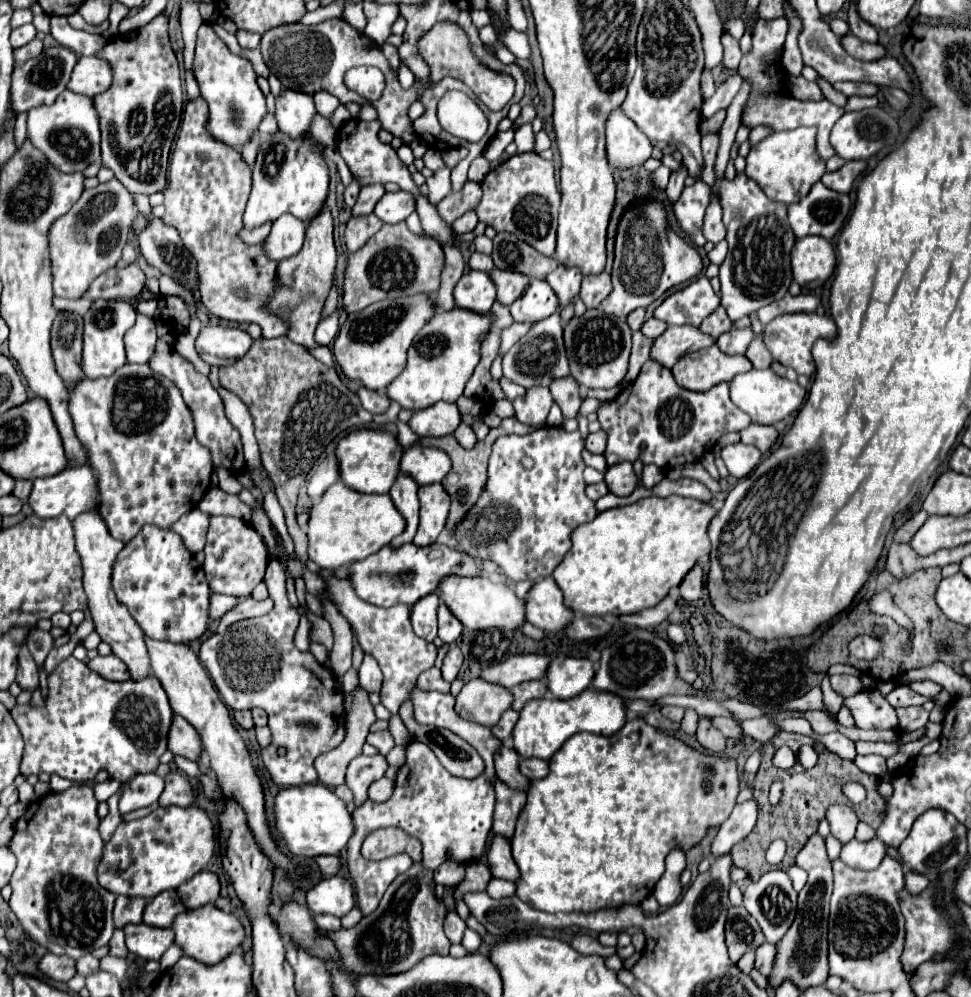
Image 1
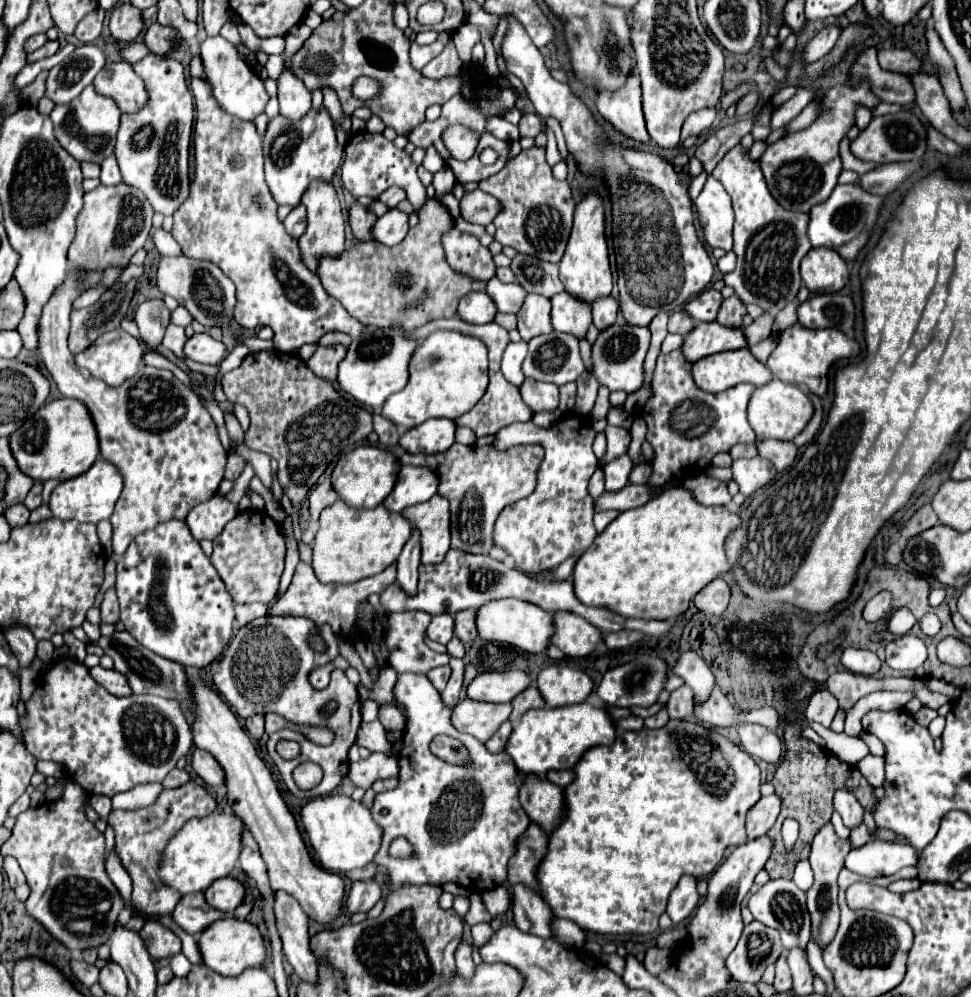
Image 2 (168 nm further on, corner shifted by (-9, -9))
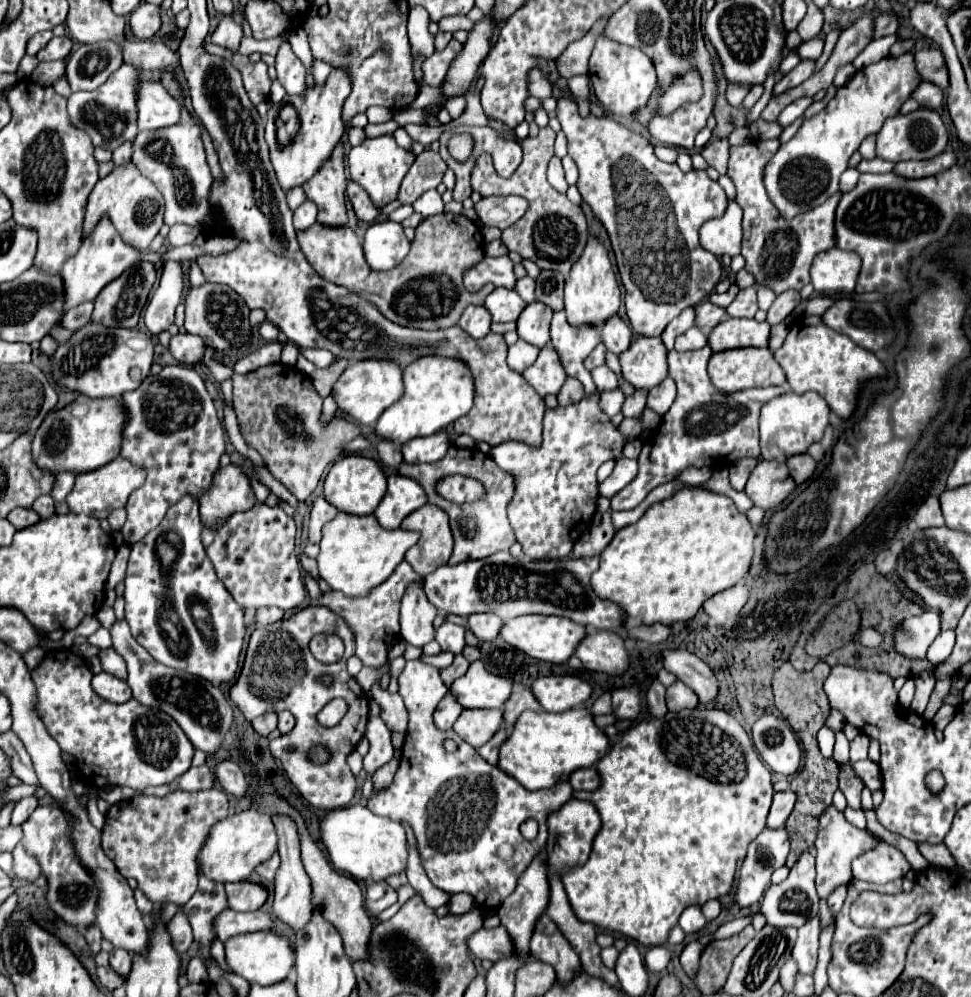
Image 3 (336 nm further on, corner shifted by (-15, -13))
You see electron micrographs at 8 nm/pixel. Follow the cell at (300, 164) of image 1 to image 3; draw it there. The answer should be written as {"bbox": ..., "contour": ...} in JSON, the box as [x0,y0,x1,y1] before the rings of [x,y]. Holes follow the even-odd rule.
{"bbox":[265,69,351,193],"contour":[[[333,69],[327,83],[317,85],[315,89],[307,89],[307,95],[303,99],[285,97],[285,103],[293,105],[293,109],[297,111],[297,117],[299,117],[299,131],[297,131],[297,135],[293,135],[293,139],[285,147],[281,147],[277,141],[279,105],[273,105],[269,109],[267,123],[265,123],[265,141],[271,151],[271,163],[277,173],[277,181],[285,193],[307,183],[313,175],[319,173],[323,163],[327,163],[331,159],[335,147],[339,145],[339,141],[343,139],[343,133],[345,133],[345,127],[341,123],[341,107],[349,93],[351,93],[351,83],[349,83],[347,73]]]}

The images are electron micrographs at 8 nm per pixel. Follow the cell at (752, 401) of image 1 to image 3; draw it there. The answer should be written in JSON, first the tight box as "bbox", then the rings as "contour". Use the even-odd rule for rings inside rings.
{"bbox":[759,391,829,461],"contour":[[[787,391],[761,407],[759,431],[761,431],[761,455],[765,459],[785,461],[789,455],[805,453],[807,447],[815,441],[821,441],[825,427],[829,425],[829,407],[823,403],[823,397],[817,393],[797,395]]]}

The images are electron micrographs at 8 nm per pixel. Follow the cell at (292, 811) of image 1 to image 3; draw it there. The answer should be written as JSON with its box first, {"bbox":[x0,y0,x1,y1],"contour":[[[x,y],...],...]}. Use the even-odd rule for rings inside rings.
{"bbox":[319,805,407,881],"contour":[[[349,805],[329,811],[319,825],[321,841],[329,851],[335,869],[349,873],[355,879],[383,881],[385,877],[399,873],[407,865],[407,841],[401,823],[377,817],[363,805]]]}

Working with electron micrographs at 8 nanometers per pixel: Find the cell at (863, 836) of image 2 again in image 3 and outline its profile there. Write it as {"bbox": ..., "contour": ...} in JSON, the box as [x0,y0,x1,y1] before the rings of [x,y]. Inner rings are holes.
{"bbox":[843,807,865,829],"contour":[[[847,807],[843,813],[845,813],[845,819],[847,819],[851,825],[855,825],[857,829],[865,829],[865,813],[863,813],[861,809],[855,811],[855,809]]]}

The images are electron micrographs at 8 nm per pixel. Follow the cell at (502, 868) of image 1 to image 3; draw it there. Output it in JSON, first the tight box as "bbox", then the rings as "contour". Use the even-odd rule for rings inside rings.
{"bbox":[531,915,581,981],"contour":[[[541,915],[535,923],[533,935],[531,935],[531,951],[533,955],[555,967],[557,977],[561,981],[569,981],[577,969],[581,969],[581,961],[569,941],[563,937],[559,927],[547,917]]]}

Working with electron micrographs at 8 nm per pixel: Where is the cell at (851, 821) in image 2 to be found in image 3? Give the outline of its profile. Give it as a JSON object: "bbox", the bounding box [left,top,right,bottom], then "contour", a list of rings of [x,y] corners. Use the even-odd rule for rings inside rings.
{"bbox":[839,765,863,809],"contour":[[[841,765],[843,769],[843,781],[839,783],[839,789],[843,791],[847,805],[853,809],[861,809],[861,789],[863,789],[863,781],[859,781],[853,773],[849,765]]]}

